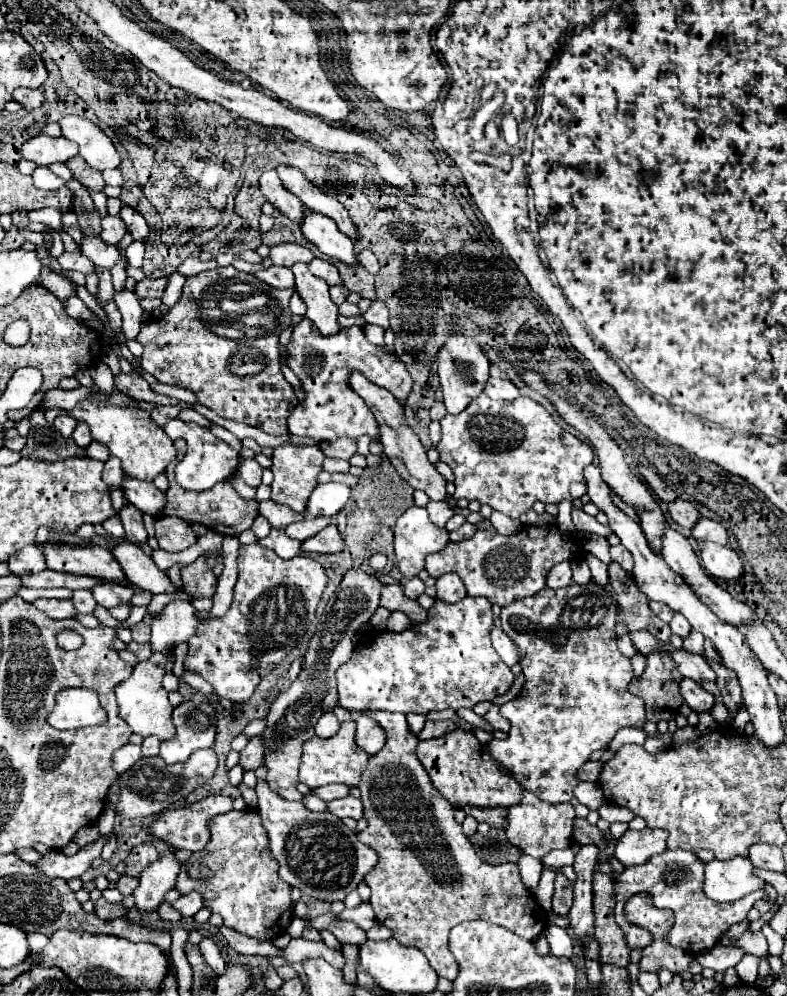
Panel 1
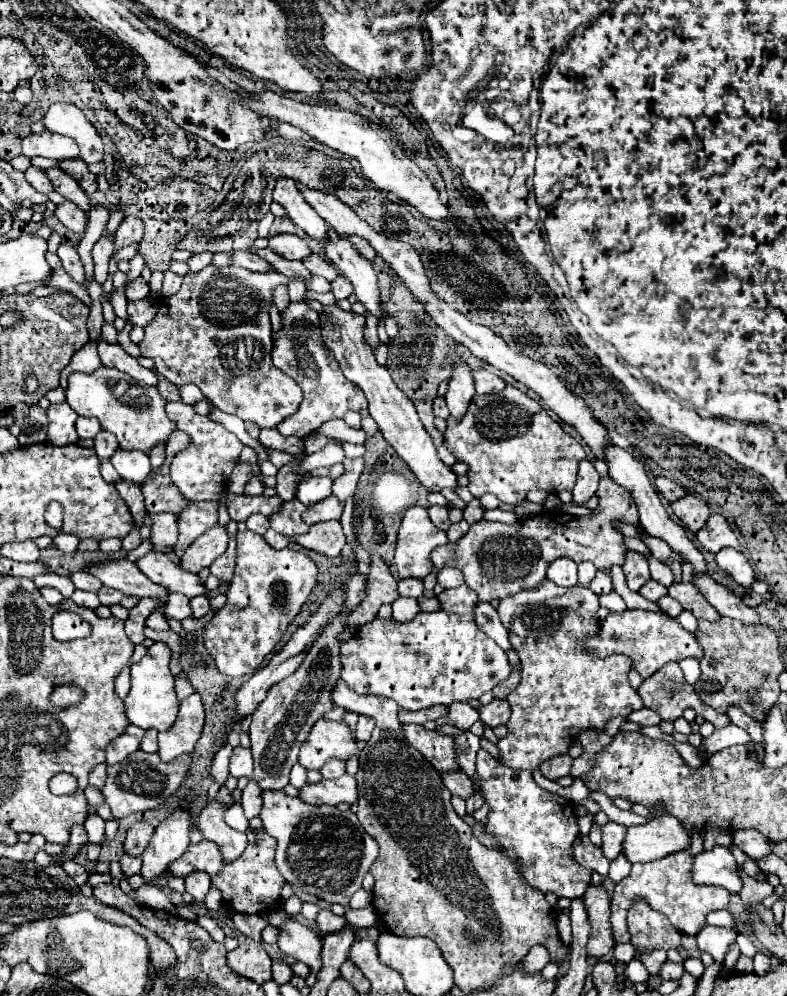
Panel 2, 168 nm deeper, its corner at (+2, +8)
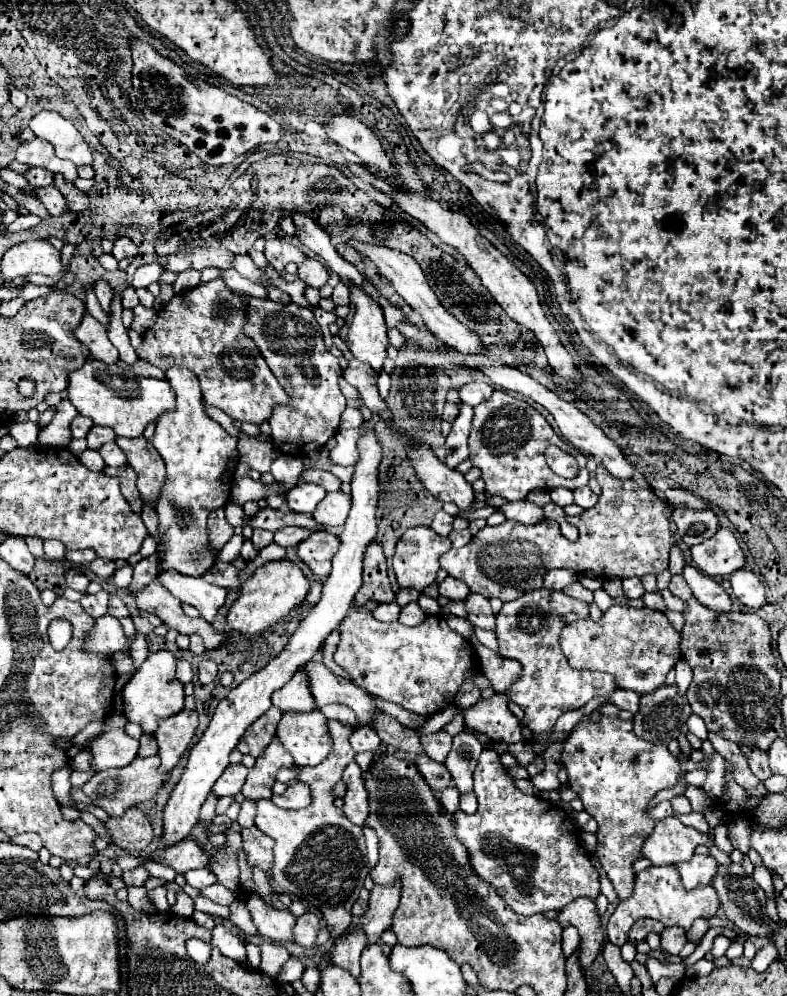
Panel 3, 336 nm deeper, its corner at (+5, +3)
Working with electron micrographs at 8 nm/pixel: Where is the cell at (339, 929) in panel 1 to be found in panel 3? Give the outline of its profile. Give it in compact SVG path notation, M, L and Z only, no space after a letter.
M307 911L301 917L297 917L297 923L293 927L295 943L299 943L303 947L313 947L317 933L319 933L319 919L313 913Z

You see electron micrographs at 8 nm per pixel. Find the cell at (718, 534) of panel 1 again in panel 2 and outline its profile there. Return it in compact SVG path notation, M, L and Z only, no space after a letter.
M712 514L712 516L708 518L708 522L696 532L696 538L700 540L700 544L702 544L708 552L722 550L724 546L740 548L740 542L738 542L736 534L732 532L732 528L730 528L730 524L726 522L726 518L720 516L720 514Z

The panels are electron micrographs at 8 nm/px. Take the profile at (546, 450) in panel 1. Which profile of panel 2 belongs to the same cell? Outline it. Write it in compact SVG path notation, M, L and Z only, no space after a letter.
M506 386L498 394L476 394L464 414L462 420L454 420L452 416L446 420L448 426L444 430L444 446L456 456L456 460L468 464L468 490L474 498L484 494L494 494L500 502L516 506L522 502L532 488L546 490L548 494L572 490L576 484L578 462L586 458L584 446L564 432L560 422L556 422L538 400L530 398L526 392Z

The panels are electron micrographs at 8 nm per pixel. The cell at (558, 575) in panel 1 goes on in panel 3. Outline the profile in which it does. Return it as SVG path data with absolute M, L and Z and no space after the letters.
M553 569L545 575L543 579L543 587L553 589L553 591L561 591L563 587L571 585L573 581L577 581L577 575L573 571L565 571L565 569Z

